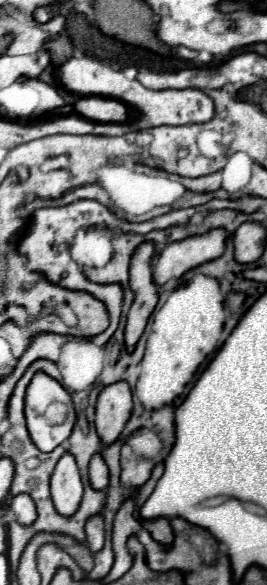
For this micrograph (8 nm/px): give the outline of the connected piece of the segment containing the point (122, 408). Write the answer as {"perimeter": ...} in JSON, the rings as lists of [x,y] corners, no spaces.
{"perimeter":[[[126,382],[106,386],[96,404],[96,432],[104,446],[110,446],[120,436],[132,412],[132,394]]]}

